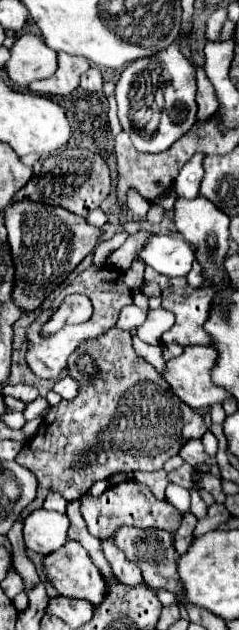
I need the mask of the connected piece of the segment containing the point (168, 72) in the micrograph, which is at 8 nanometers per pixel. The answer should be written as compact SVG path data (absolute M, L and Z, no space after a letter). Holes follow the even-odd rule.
M175 42L165 52L157 52L157 56L129 64L117 82L115 98L119 104L119 122L131 136L133 146L139 152L163 152L187 134L197 120L195 68L181 54L179 42ZM157 94L163 96L163 104L157 102Z

